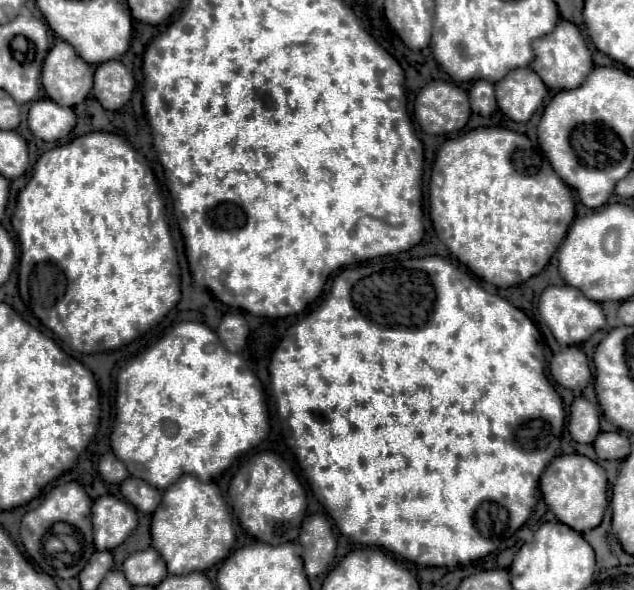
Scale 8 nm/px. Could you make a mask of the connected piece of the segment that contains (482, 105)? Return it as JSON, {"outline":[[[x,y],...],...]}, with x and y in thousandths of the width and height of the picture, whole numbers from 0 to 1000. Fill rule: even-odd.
{"outline":[[[749,137],[743,154],[740,154],[740,168],[743,168],[743,188],[762,198],[771,198],[781,185],[784,185],[784,171],[781,171],[781,144],[774,137]]]}

